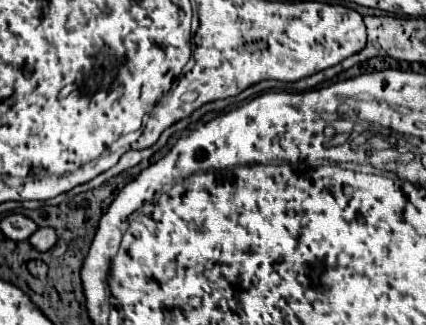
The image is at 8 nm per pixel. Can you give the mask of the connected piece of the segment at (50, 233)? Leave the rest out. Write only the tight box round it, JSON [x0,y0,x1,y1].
[27,228,57,252]

